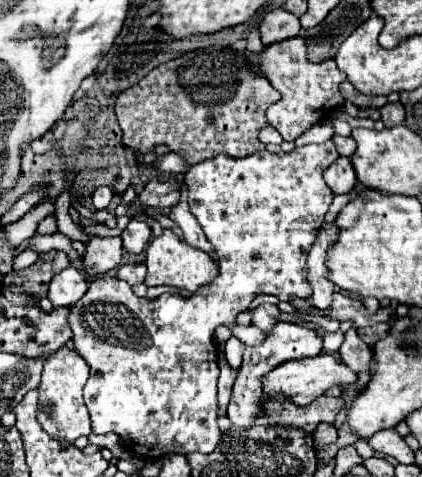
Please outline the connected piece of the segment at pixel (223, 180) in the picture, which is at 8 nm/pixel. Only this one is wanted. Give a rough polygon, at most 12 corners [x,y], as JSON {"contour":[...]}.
{"contour":[[333,141],[195,163],[219,257],[191,297],[101,275],[69,307],[93,433],[219,443],[213,335],[311,297]]}

